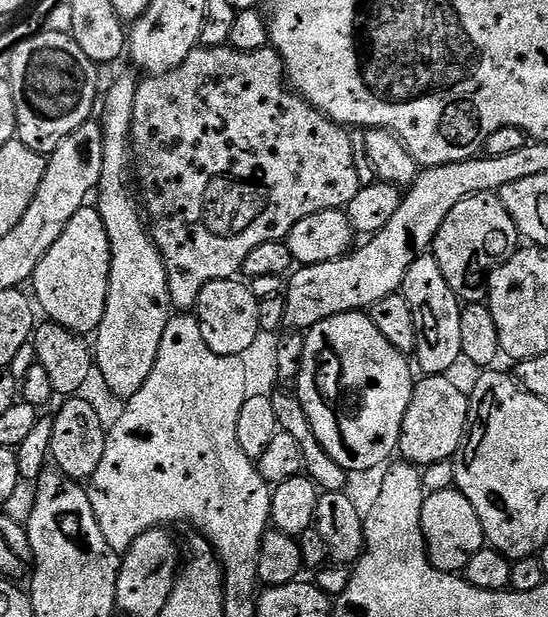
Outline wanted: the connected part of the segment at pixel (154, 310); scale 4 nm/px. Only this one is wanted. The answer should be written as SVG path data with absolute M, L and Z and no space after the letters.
M125 59L115 61L115 67L119 72L115 75L113 90L99 105L99 124L103 135L103 175L99 186L101 198L95 201L95 205L101 211L103 227L107 227L107 239L111 239L111 275L107 291L107 307L103 311L103 319L95 334L95 340L97 340L97 345L95 341L95 366L103 373L107 387L114 396L128 399L135 395L135 391L139 391L139 387L143 387L143 383L147 383L147 375L151 375L155 367L155 359L159 355L159 343L163 339L163 331L167 331L167 323L171 316L171 302L165 264L143 220L143 213L138 202L136 205L132 195L129 194L127 183L127 171L129 172L131 159L131 127L135 115L135 95L139 73Z

